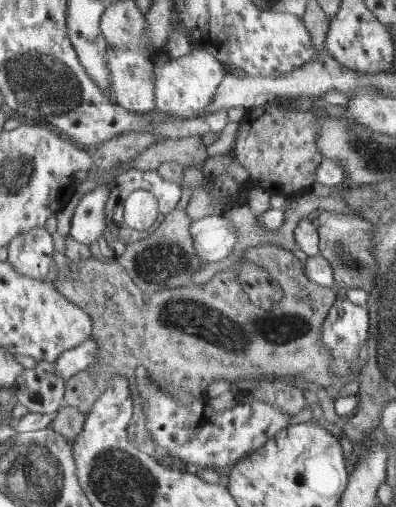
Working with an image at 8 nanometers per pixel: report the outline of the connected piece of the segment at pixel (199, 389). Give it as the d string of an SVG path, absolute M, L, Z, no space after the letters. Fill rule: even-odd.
M262 244L257 245L254 249L248 249L245 251L244 255L240 257L237 263L234 263L232 267L225 269L224 271L216 272L210 279L207 280L206 283L200 285L186 285L178 288L170 288L170 289L162 289L162 291L154 291L154 293L148 294L144 289L140 289L140 285L136 285L127 269L119 264L118 261L95 261L92 258L88 258L87 260L80 261L78 263L72 263L66 255L55 251L53 255L53 260L56 264L56 268L58 269L58 275L56 279L54 279L54 284L58 286L58 290L67 296L73 302L76 302L80 307L84 308L85 311L93 318L93 333L92 336L100 342L100 357L96 359L86 369L79 371L76 375L73 375L67 382L67 390L65 391L65 399L64 406L72 406L76 405L78 409L80 409L80 413L82 415L87 416L90 411L92 411L92 405L102 395L107 389L108 384L110 384L110 380L116 376L116 374L124 374L124 376L128 376L128 381L130 381L130 390L132 390L132 419L130 424L128 424L128 433L130 433L130 441L132 441L135 445L140 445L140 449L142 449L142 443L146 443L146 445L150 445L150 441L153 441L152 433L149 432L148 429L148 416L146 416L146 412L144 412L144 406L142 406L142 396L140 396L140 390L138 390L138 376L136 376L137 368L140 366L148 366L150 372L152 373L152 379L160 380L162 379L164 385L166 385L168 391L172 391L173 394L178 395L180 399L180 403L182 405L190 405L190 403L194 403L196 399L203 397L206 393L210 393L210 385L214 385L214 381L236 381L236 379L243 378L246 380L250 377L256 377L257 379L262 379L262 377L267 377L269 375L274 375L277 377L294 377L294 379L305 379L306 381L310 381L318 384L319 386L323 386L328 389L334 381L336 381L336 372L334 372L334 356L332 356L332 352L330 352L329 347L324 342L322 326L325 322L329 311L331 310L331 306L338 299L336 294L326 286L321 286L320 284L316 284L314 281L310 281L308 279L308 275L304 273L304 261L298 260L298 257L294 255L294 253L287 252L286 249L279 248L278 246L274 246L273 244ZM245 261L254 261L256 265L260 265L260 267L266 267L268 269L268 273L272 273L274 275L274 279L280 283L280 287L282 287L282 291L284 291L284 297L282 297L282 301L280 303L276 303L270 311L265 311L262 307L258 307L256 303L252 303L250 299L250 295L244 291L244 287L242 287L242 283L238 281L238 270L240 270L240 266L242 266Z

